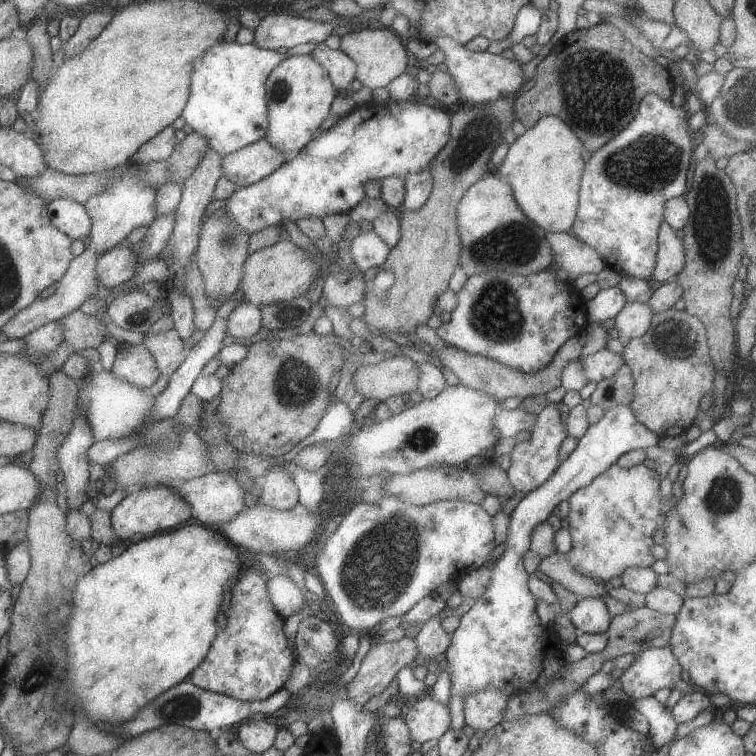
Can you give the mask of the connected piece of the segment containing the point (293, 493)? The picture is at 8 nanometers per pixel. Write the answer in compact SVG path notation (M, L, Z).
M281 468L267 470L261 478L259 503L284 511L293 508L299 500L299 492L290 474Z

